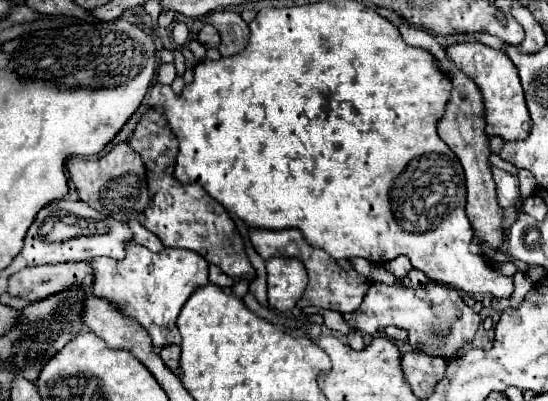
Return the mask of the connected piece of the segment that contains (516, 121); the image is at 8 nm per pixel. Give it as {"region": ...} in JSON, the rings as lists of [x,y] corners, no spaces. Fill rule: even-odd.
{"region":[[[461,42],[449,46],[447,56],[463,74],[467,74],[481,88],[485,100],[485,120],[487,120],[485,132],[489,136],[499,136],[505,142],[523,140],[531,132],[531,116],[525,106],[525,96],[523,96],[523,88],[515,64],[507,58],[507,54],[483,46],[479,42]]]}

